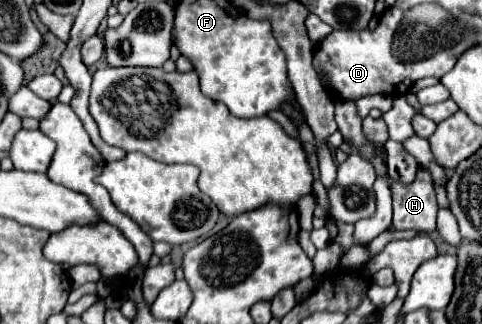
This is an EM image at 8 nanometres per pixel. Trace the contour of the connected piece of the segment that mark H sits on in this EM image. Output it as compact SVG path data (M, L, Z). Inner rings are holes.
M419 167L411 185L393 183L393 227L431 233L435 229L437 199L431 173Z

